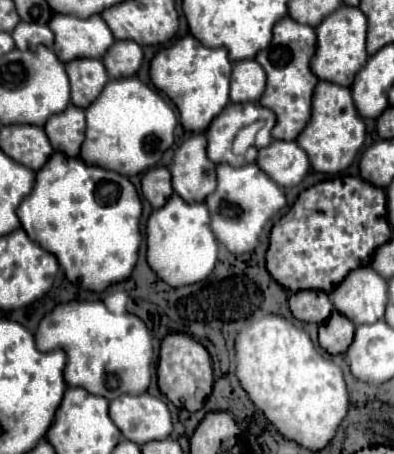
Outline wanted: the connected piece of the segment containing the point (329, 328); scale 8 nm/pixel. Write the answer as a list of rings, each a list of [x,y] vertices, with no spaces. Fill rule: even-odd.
[[[331,312],[331,316],[319,326],[319,344],[329,354],[343,354],[351,346],[353,332],[355,326],[351,320],[339,312]]]

